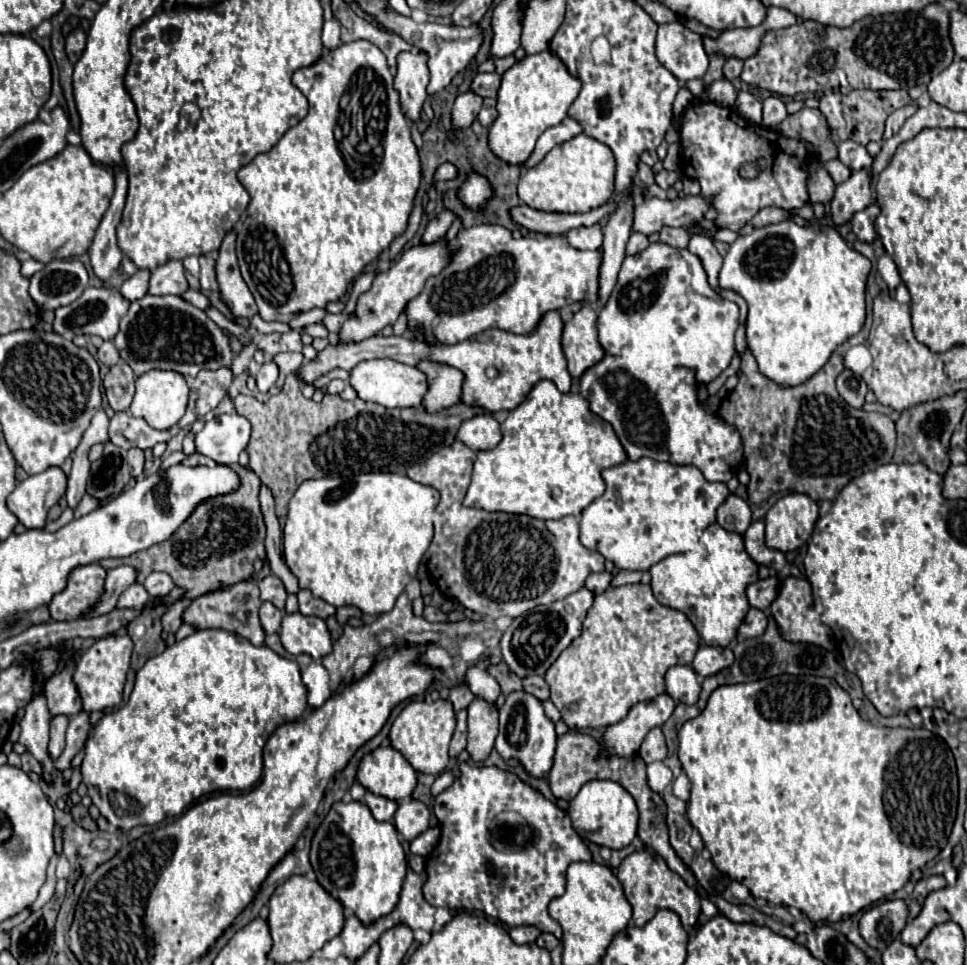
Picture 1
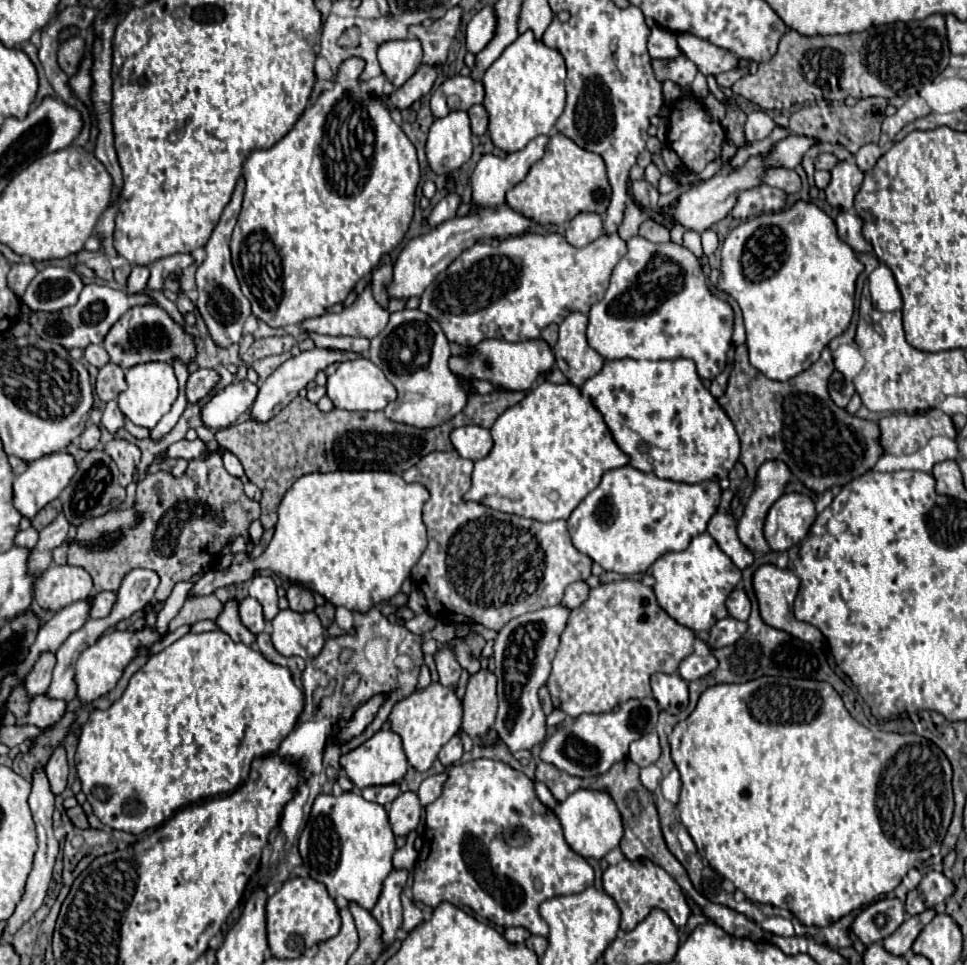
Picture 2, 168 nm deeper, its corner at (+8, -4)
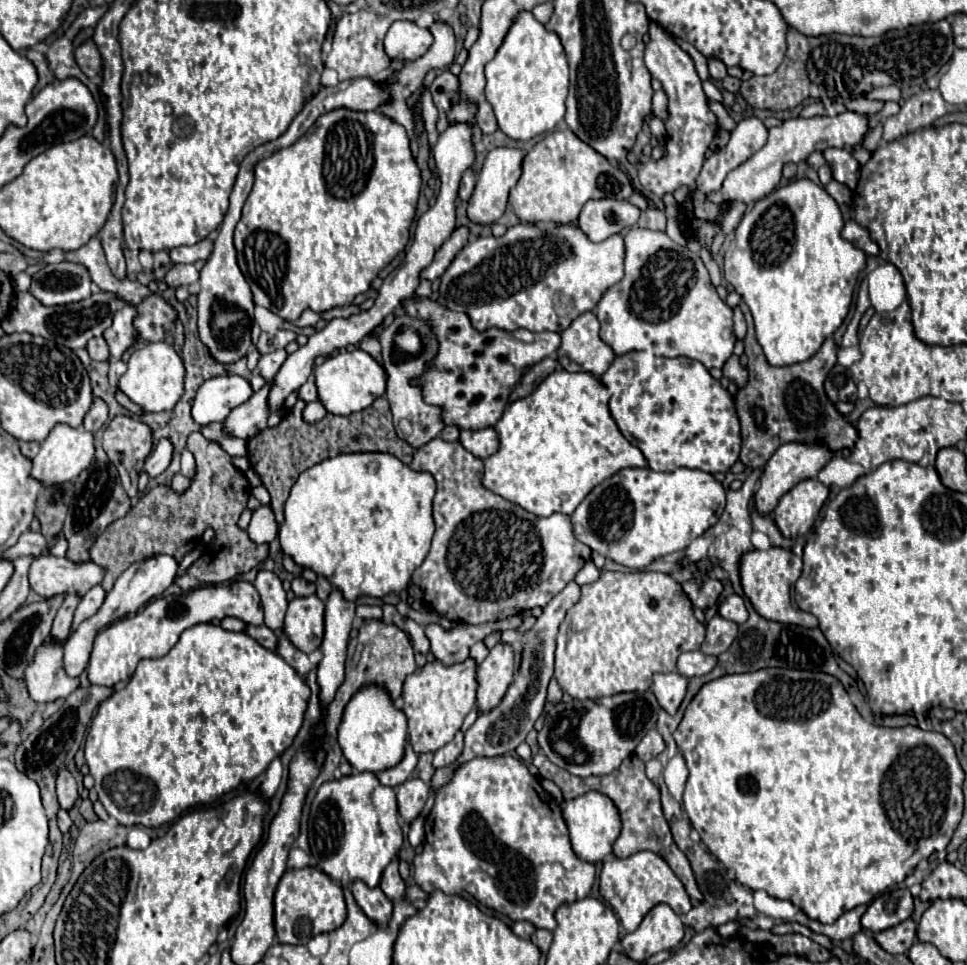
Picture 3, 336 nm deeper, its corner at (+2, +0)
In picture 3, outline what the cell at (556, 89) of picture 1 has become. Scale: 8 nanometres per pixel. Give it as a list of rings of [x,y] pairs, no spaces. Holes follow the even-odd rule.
[[[517,13],[495,57],[485,65],[485,77],[485,97],[495,111],[499,129],[511,139],[529,141],[563,121],[569,87],[567,57],[557,33],[545,29],[533,13]]]

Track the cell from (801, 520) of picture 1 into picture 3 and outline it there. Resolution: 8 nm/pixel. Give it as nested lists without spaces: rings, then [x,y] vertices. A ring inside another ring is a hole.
[[[805,479],[797,483],[779,499],[779,505],[773,511],[773,519],[781,533],[791,539],[805,535],[819,517],[827,495],[827,485],[817,479]]]

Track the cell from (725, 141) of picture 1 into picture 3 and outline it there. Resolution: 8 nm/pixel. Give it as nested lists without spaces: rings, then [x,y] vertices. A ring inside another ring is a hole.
[[[657,23],[649,25],[649,43],[645,45],[645,67],[653,79],[661,81],[669,101],[669,117],[663,121],[667,131],[667,153],[659,161],[637,161],[637,175],[643,189],[663,197],[665,193],[673,193],[683,185],[693,187],[703,167],[705,151],[709,149],[709,143],[713,141],[719,125],[713,111],[707,105],[707,97],[701,89],[701,79],[697,77],[693,59],[679,45],[675,45]]]

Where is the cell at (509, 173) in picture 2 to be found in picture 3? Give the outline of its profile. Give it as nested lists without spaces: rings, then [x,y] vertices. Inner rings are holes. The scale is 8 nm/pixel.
[[[499,147],[499,149],[493,149],[485,163],[483,163],[483,169],[479,173],[479,181],[475,185],[475,191],[469,199],[469,205],[467,205],[467,217],[473,221],[473,223],[479,223],[479,225],[493,225],[503,213],[505,213],[505,207],[507,207],[507,197],[509,197],[509,189],[517,183],[519,175],[521,175],[521,161],[523,161],[523,155],[525,151],[523,149],[509,149],[509,147]]]

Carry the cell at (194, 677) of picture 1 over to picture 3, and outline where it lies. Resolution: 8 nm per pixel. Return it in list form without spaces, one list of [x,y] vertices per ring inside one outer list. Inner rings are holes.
[[[201,623],[201,625],[185,629],[181,633],[179,641],[175,643],[175,647],[165,657],[143,659],[137,665],[137,671],[133,673],[129,683],[123,689],[115,691],[111,697],[107,697],[99,705],[99,709],[91,721],[91,727],[87,733],[87,743],[85,743],[85,759],[87,759],[89,771],[95,779],[95,789],[99,793],[99,801],[103,803],[103,807],[107,809],[107,813],[111,817],[115,817],[121,825],[127,825],[127,827],[129,825],[159,827],[163,823],[177,819],[181,813],[185,813],[191,807],[217,801],[225,793],[231,793],[231,791],[239,789],[241,785],[259,777],[269,767],[269,763],[275,757],[279,757],[293,743],[293,739],[303,723],[303,713],[307,709],[309,695],[311,695],[311,691],[309,691],[307,683],[297,675],[297,671],[291,665],[287,665],[281,655],[267,651],[263,645],[259,645],[247,633],[225,631],[223,627],[211,625],[211,623]]]

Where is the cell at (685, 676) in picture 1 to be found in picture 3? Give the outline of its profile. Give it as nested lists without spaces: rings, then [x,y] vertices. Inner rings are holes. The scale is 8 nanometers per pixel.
[[[657,673],[653,677],[653,685],[651,691],[655,693],[659,705],[669,713],[675,715],[675,711],[679,709],[685,691],[687,691],[687,679],[681,677],[679,673]]]

